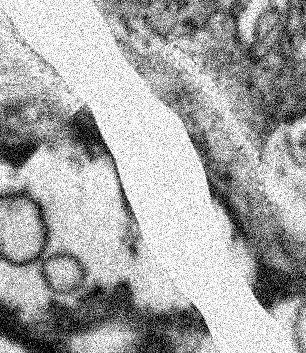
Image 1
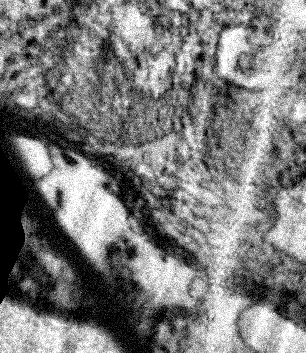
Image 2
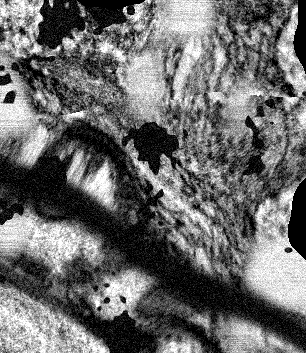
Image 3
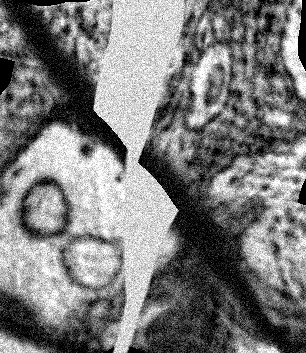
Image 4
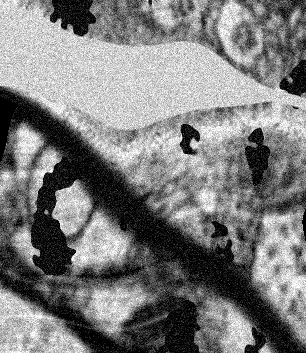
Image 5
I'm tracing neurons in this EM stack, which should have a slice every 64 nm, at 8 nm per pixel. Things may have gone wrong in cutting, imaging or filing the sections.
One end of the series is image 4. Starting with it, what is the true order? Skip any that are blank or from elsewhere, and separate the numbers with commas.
4, 1, 3, 5, 2

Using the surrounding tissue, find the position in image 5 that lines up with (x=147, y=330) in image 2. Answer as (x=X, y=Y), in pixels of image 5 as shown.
(x=176, y=285)

